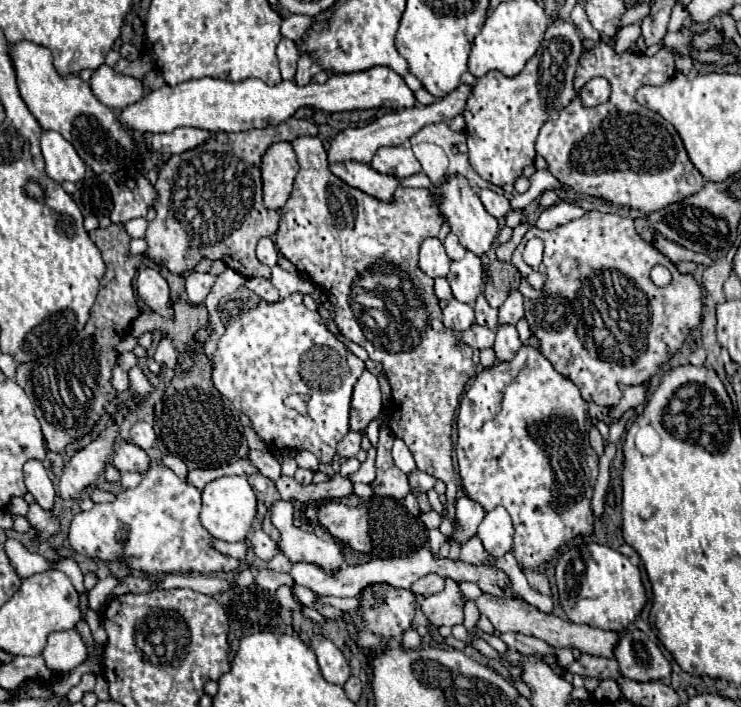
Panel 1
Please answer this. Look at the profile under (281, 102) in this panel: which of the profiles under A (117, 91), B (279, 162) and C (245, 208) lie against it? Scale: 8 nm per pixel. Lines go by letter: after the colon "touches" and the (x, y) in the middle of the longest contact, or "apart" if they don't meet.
A: touches (130, 103)
B: apart
C: touches (251, 128)

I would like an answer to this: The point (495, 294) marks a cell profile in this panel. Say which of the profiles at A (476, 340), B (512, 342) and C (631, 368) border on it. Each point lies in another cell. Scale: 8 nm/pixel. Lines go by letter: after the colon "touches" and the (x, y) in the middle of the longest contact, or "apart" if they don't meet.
A: apart
B: apart
C: touches (518, 272)

